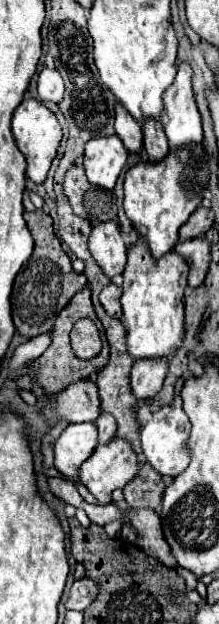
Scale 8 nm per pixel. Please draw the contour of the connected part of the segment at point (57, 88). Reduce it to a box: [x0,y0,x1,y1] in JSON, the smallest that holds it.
[38,66,64,102]

